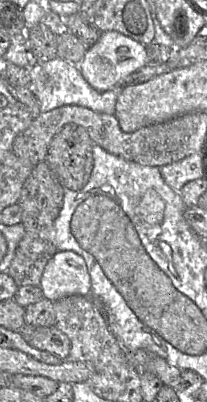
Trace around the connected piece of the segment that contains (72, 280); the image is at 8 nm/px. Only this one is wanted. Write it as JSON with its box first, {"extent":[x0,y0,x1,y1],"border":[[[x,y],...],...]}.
{"extent":[39,251,91,302],"border":[[[72,251],[57,252],[47,263],[39,287],[44,298],[53,302],[70,295],[89,296],[91,280],[84,258]]]}

